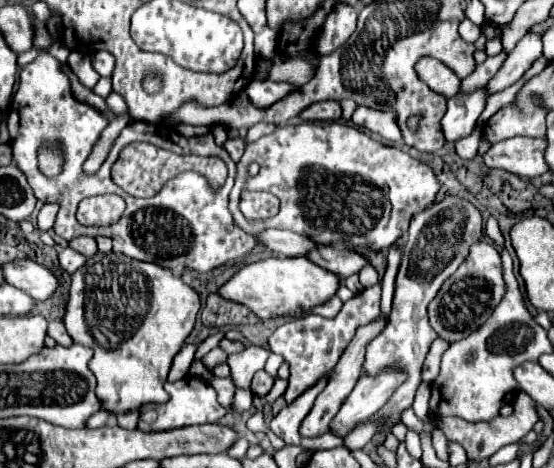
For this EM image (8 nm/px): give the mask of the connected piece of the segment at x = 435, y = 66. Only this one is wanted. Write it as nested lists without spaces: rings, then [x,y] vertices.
[[[422,57],[416,63],[416,73],[432,91],[444,97],[456,95],[460,91],[460,77],[448,65],[434,57]]]

